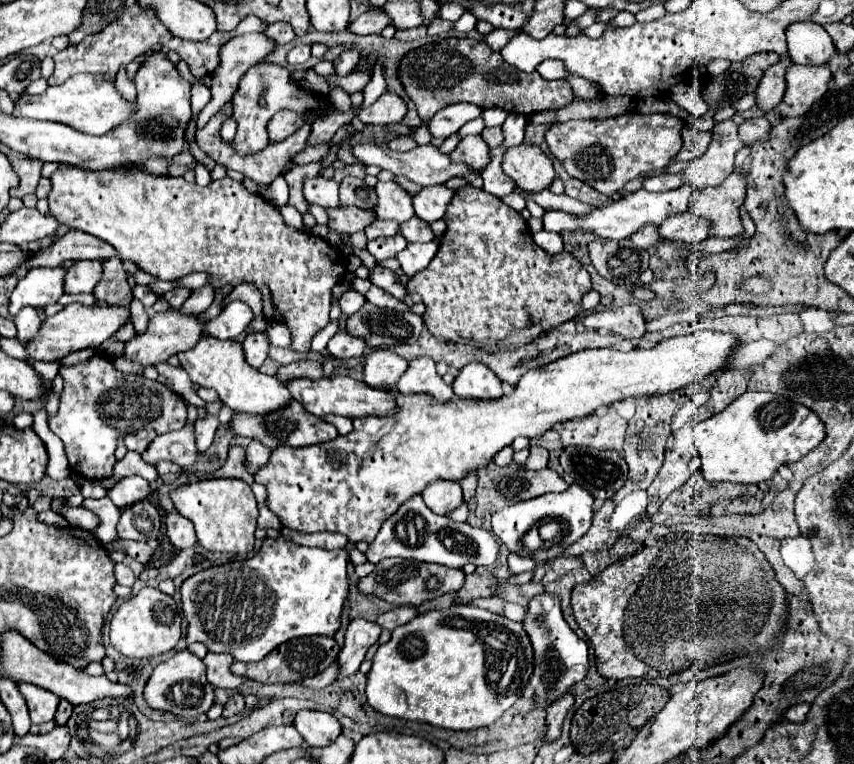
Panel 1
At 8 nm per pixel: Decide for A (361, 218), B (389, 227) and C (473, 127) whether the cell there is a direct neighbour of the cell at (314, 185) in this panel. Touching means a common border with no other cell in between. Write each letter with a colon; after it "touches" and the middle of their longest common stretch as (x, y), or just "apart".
A: touches (332, 206)
B: apart
C: apart

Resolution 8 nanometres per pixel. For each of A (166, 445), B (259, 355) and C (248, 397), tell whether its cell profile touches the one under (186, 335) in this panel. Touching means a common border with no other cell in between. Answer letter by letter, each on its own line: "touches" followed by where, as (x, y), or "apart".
A: apart
B: apart
C: touches (191, 347)

